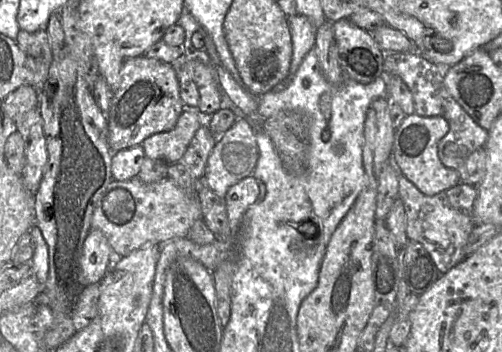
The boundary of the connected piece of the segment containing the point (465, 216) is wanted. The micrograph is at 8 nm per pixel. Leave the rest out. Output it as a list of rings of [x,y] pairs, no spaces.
[[[394,162],[393,166],[399,175],[398,198],[405,210],[407,237],[421,243],[439,272],[444,274],[465,259],[464,247],[476,226],[473,220],[473,205],[477,197],[477,187],[460,182],[434,196],[427,196],[399,172]]]

